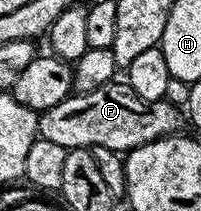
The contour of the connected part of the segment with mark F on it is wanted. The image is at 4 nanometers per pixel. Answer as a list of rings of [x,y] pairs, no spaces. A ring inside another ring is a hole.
[[[114,80],[107,83],[106,86],[100,86],[86,94],[71,93],[62,102],[39,114],[37,128],[40,137],[52,140],[55,144],[63,144],[63,148],[67,151],[102,146],[118,152],[128,152],[143,144],[151,144],[160,138],[176,135],[180,131],[177,129],[180,128],[181,122],[183,126],[182,111],[178,107],[177,110],[169,103],[169,100],[148,102],[139,96],[135,96],[135,92],[124,81]]]

